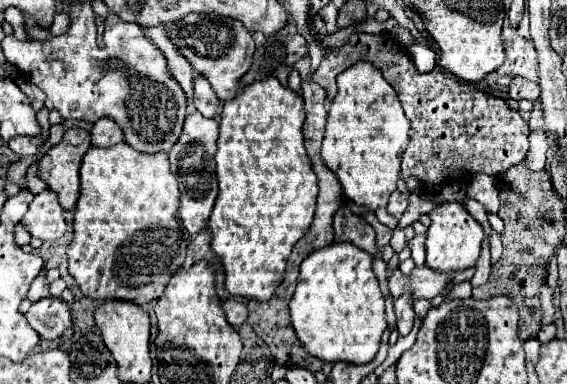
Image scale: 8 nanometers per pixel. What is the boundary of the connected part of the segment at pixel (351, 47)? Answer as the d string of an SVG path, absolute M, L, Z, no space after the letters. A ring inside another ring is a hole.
M353 33L343 47L327 51L325 59L321 61L321 65L317 67L317 71L311 77L317 85L321 85L325 89L327 101L331 101L337 93L335 77L339 73L343 73L345 69L349 69L351 65L355 65L355 61L371 63L375 69L379 69L383 73L387 83L397 91L399 101L405 109L405 115L411 121L409 145L403 153L401 171L403 171L403 177L415 177L421 183L425 183L425 185L421 185L421 191L425 195L437 193L441 187L445 187L449 183L465 183L475 173L499 177L509 167L513 167L525 159L525 153L529 149L529 127L517 111L513 111L501 97L493 97L493 95L487 95L483 91L475 89L473 83L459 83L439 66L428 73L419 73L415 63L411 61L407 49L393 39L385 39L385 35Z

